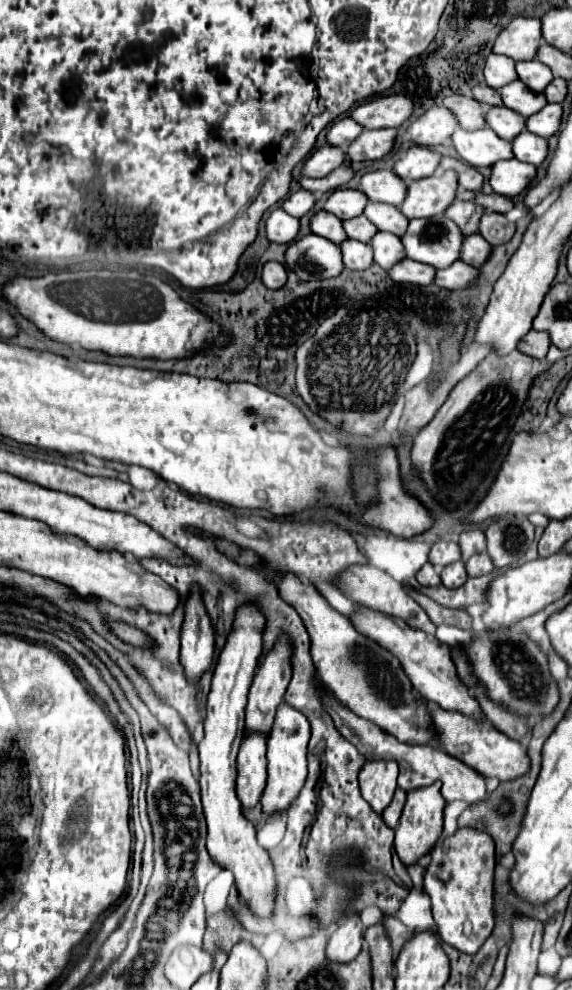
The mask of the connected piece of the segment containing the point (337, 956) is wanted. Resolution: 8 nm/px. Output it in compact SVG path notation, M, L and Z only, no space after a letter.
M350 914L330 936L326 956L334 962L350 962L358 956L364 942L364 926L358 914Z

